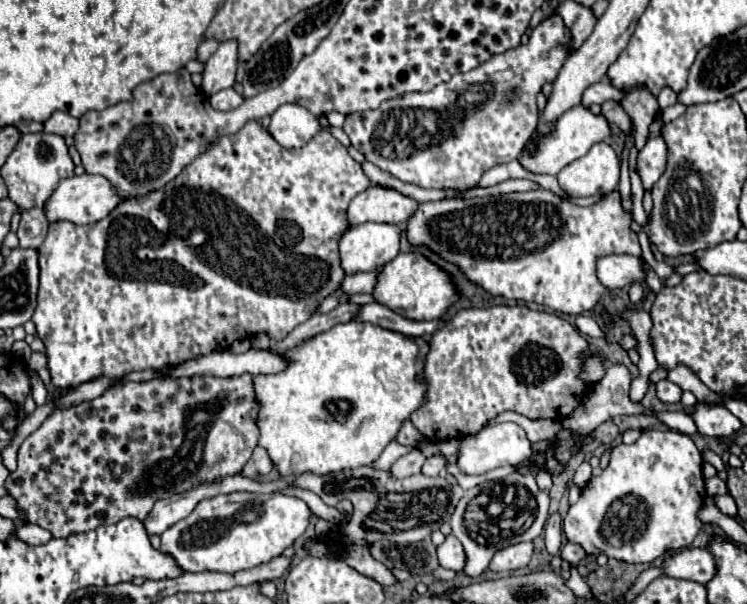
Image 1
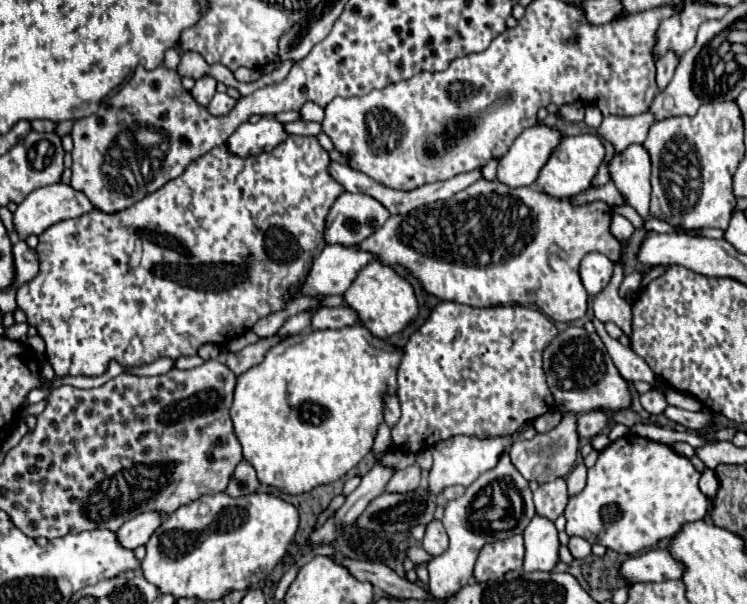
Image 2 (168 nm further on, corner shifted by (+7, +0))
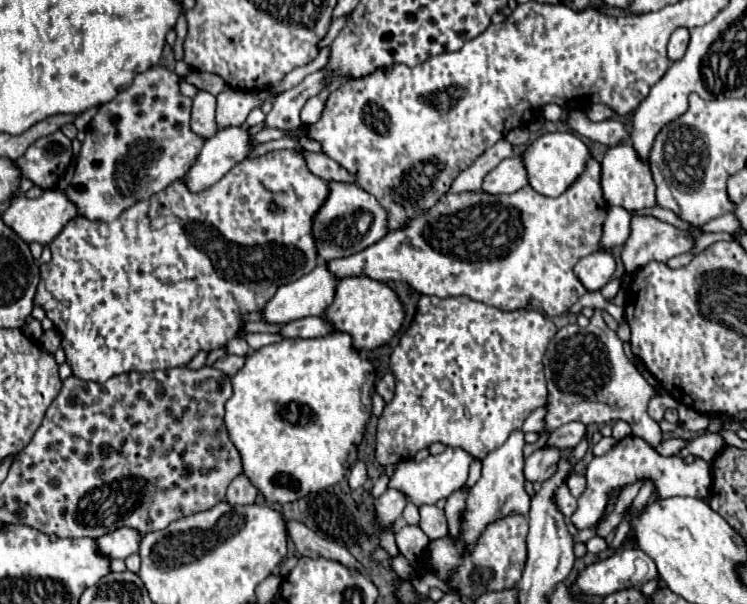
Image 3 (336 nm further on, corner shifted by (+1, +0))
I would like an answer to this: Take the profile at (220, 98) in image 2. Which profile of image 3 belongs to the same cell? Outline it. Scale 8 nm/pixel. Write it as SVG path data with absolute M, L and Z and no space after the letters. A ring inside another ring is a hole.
M222 91L218 95L218 107L216 107L216 123L220 129L230 125L242 125L248 117L248 113L260 105L260 101L266 97L264 91L260 95L252 95L248 91Z

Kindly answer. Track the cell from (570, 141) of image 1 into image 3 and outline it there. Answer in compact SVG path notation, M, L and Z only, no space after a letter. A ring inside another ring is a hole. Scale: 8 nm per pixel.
M514 155L514 157L508 157L506 161L502 161L496 169L492 169L484 177L482 191L500 195L500 193L514 193L526 185L528 185L528 177L526 177L524 161L520 155Z

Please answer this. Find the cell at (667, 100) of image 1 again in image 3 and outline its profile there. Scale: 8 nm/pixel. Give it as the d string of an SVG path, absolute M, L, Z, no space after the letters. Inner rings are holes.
M676 29L668 41L668 57L670 61L678 61L678 57L682 57L682 53L686 53L686 45L690 41L690 33L688 29Z

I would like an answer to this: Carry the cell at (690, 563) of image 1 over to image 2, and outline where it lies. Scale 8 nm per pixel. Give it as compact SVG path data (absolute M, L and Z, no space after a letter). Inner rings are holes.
M662 549L628 557L620 565L620 575L626 579L626 583L680 579L682 571L684 567L678 561L674 561L668 551Z

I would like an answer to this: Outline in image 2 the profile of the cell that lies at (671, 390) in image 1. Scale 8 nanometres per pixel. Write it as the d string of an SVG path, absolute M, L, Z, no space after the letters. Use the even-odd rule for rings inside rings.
M650 389L650 391L644 393L644 395L640 395L640 403L642 403L642 407L644 407L650 415L660 415L660 413L664 413L664 409L668 407L664 395L658 393L658 391L654 391L654 389Z

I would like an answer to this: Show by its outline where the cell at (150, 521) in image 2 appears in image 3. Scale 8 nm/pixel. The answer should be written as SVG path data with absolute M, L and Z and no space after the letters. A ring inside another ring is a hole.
M120 527L114 533L108 533L104 537L98 537L98 549L100 553L112 557L112 559L126 559L128 555L138 551L138 541L142 539L142 533L130 527Z

